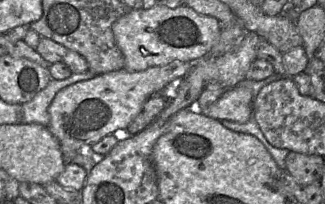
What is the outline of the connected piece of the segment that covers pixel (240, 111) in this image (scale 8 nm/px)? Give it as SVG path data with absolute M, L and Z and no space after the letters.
M273 75L258 82L244 80L236 86L226 89L208 110L201 113L219 121L228 120L240 124L246 123L252 115L253 100L260 88L277 79L277 77L277 75Z

